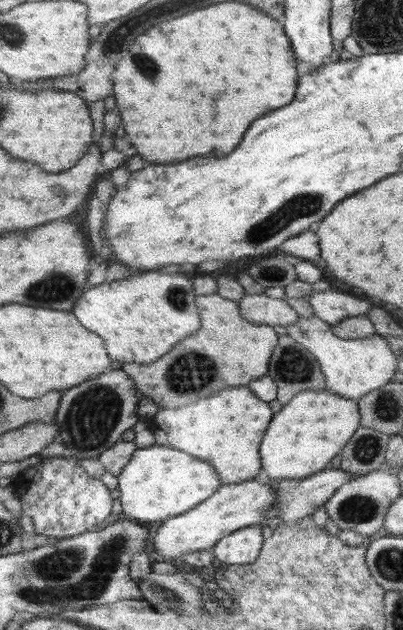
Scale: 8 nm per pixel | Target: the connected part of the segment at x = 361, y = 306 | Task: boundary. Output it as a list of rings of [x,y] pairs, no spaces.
[[[331,286],[319,293],[312,293],[309,299],[315,315],[332,327],[350,317],[366,316],[369,303],[349,295],[347,289]]]

